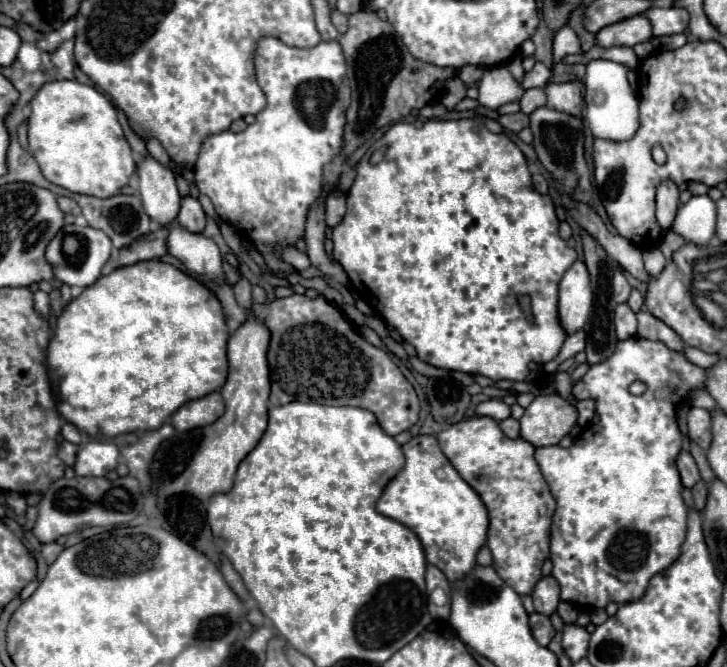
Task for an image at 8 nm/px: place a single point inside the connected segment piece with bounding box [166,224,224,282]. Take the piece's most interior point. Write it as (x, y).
(197, 252)

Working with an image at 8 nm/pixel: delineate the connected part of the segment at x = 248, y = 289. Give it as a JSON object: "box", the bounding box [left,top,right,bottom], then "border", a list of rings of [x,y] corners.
{"box":[234,278,252,308],"border":[[[240,278],[236,284],[234,284],[234,294],[236,294],[236,300],[242,308],[250,308],[252,306],[252,284],[246,280],[246,278]]]}

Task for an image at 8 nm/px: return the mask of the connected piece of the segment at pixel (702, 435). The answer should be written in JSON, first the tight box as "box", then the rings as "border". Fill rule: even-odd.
{"box":[688,408,710,448],"border":[[[690,408],[688,412],[688,434],[702,448],[710,448],[710,412],[704,408]]]}

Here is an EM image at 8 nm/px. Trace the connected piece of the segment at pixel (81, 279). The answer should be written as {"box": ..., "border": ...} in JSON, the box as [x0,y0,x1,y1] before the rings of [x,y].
{"box":[46,224,112,288],"border":[[[68,224],[48,244],[46,260],[52,264],[54,276],[60,282],[64,282],[68,286],[82,286],[82,288],[86,288],[86,286],[94,284],[100,278],[104,264],[110,258],[110,252],[112,252],[112,242],[110,242],[110,238],[102,230],[96,230],[96,228],[90,228],[90,226]]]}

